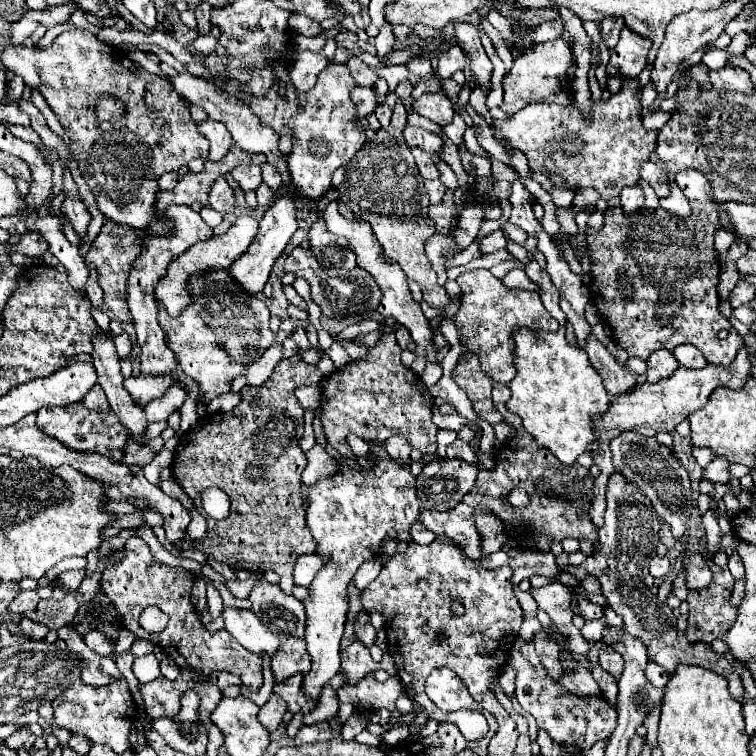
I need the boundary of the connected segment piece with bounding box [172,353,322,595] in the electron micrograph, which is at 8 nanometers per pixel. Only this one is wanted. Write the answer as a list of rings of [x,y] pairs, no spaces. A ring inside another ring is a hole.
[[[300,353],[282,359],[264,385],[241,390],[242,401],[232,411],[206,413],[198,419],[198,423],[180,437],[172,465],[172,475],[208,521],[208,533],[200,539],[198,549],[232,569],[276,571],[280,575],[280,587],[288,595],[296,587],[296,559],[316,553],[316,541],[306,527],[302,497],[302,471],[308,463],[300,449],[304,409],[294,391],[300,385],[318,383],[320,377],[318,367],[304,363]],[[252,397],[258,397],[260,405],[252,405]],[[246,465],[264,465],[264,469],[268,469],[264,481],[248,481],[244,477]],[[206,487],[218,487],[230,497],[230,515],[226,519],[210,519],[202,509],[202,491]]]

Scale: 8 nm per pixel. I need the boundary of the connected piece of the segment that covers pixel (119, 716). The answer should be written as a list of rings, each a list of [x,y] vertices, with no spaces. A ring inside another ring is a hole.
[[[84,681],[72,683],[60,697],[52,701],[54,723],[74,735],[84,735],[92,743],[108,745],[114,753],[124,753],[128,749],[128,735],[136,719],[136,705],[128,691],[126,681],[116,681],[104,687],[92,687]]]

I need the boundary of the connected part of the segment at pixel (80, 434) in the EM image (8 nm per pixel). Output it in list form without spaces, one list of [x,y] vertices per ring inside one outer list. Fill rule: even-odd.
[[[74,403],[68,407],[44,407],[38,411],[36,423],[40,423],[40,429],[44,429],[44,433],[56,437],[70,449],[102,453],[116,461],[122,459],[122,449],[128,441],[128,431],[122,427],[122,423],[118,421],[118,417],[114,413],[108,413],[108,415],[92,413],[92,411],[84,409],[80,403]]]

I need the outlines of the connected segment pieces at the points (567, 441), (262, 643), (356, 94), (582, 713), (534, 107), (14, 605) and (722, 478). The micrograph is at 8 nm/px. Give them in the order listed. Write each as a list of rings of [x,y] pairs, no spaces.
[[[548,273],[540,279],[530,277],[540,285],[540,295],[544,307],[560,321],[560,329],[556,333],[548,331],[532,331],[532,329],[518,329],[514,333],[516,341],[516,377],[508,383],[512,397],[508,399],[506,407],[516,413],[524,429],[534,437],[534,441],[548,449],[560,463],[574,465],[580,453],[586,453],[586,447],[594,441],[592,433],[592,417],[600,417],[608,411],[610,399],[600,381],[598,371],[592,367],[586,351],[568,345],[564,337],[564,313],[558,305],[558,293],[552,285]]]
[[[224,607],[222,609],[222,617],[224,617],[224,623],[226,623],[226,631],[242,645],[246,647],[248,651],[252,653],[262,653],[266,651],[268,655],[274,653],[278,647],[280,647],[280,639],[274,635],[274,633],[268,633],[268,629],[264,629],[264,625],[260,623],[260,619],[250,611],[250,609],[236,609],[236,607]]]
[[[358,87],[352,91],[352,101],[356,103],[360,117],[368,117],[378,107],[376,89],[374,87]]]
[[[520,653],[508,655],[507,665],[516,672],[516,699],[536,719],[538,727],[546,729],[558,745],[578,745],[588,751],[596,741],[606,739],[616,727],[616,711],[600,699],[576,697],[562,685],[552,683],[546,670],[539,664],[532,666]]]
[[[624,79],[622,89],[610,95],[606,101],[592,103],[592,123],[582,115],[576,103],[568,107],[530,103],[510,121],[496,121],[494,137],[508,141],[514,149],[520,149],[528,157],[528,165],[534,173],[552,173],[564,179],[566,187],[596,189],[602,199],[616,199],[624,187],[638,185],[638,169],[656,151],[658,131],[648,131],[640,119],[640,91],[638,81]]]
[[[20,591],[18,595],[16,595],[16,599],[8,605],[8,609],[12,611],[12,613],[26,613],[26,611],[30,611],[30,609],[36,609],[36,605],[38,605],[38,601],[40,601],[40,597],[38,597],[38,593],[36,591]]]
[[[716,457],[716,459],[708,465],[708,469],[704,471],[704,477],[710,479],[712,483],[716,483],[716,481],[720,481],[720,483],[728,483],[728,479],[730,479],[728,465],[730,465],[728,459],[724,459],[724,457]]]

